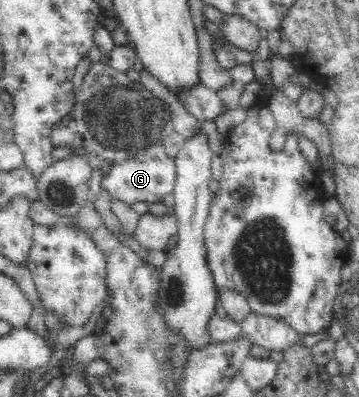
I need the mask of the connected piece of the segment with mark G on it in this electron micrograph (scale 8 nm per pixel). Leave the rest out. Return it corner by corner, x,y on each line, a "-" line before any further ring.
163,137
155,139
154,144
140,151
138,155
121,162
113,162
112,171
104,176
101,185
108,188
111,197
128,204
147,201
148,204
169,201
176,185
177,173
175,161
165,153

